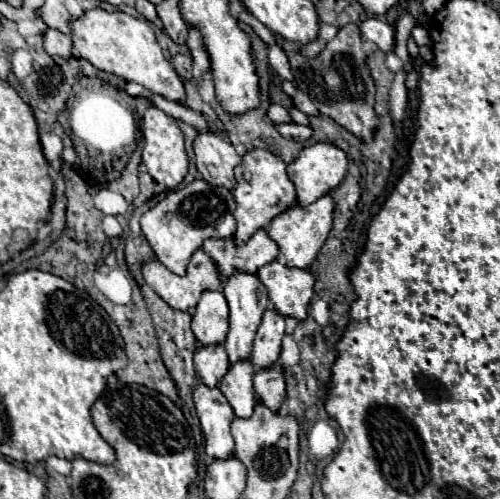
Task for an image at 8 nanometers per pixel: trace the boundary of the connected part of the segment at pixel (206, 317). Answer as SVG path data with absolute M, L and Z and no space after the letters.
M206 290L192 316L192 332L202 344L222 344L228 334L228 304L222 292Z

